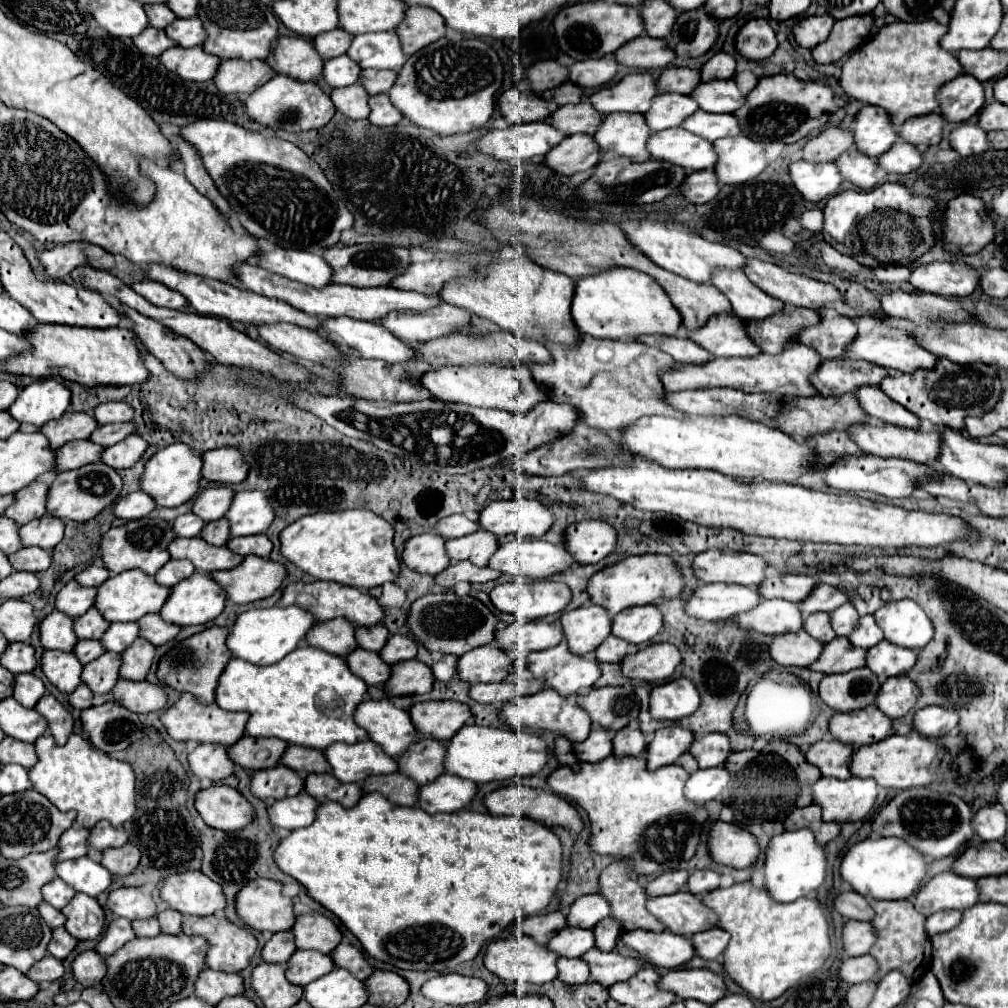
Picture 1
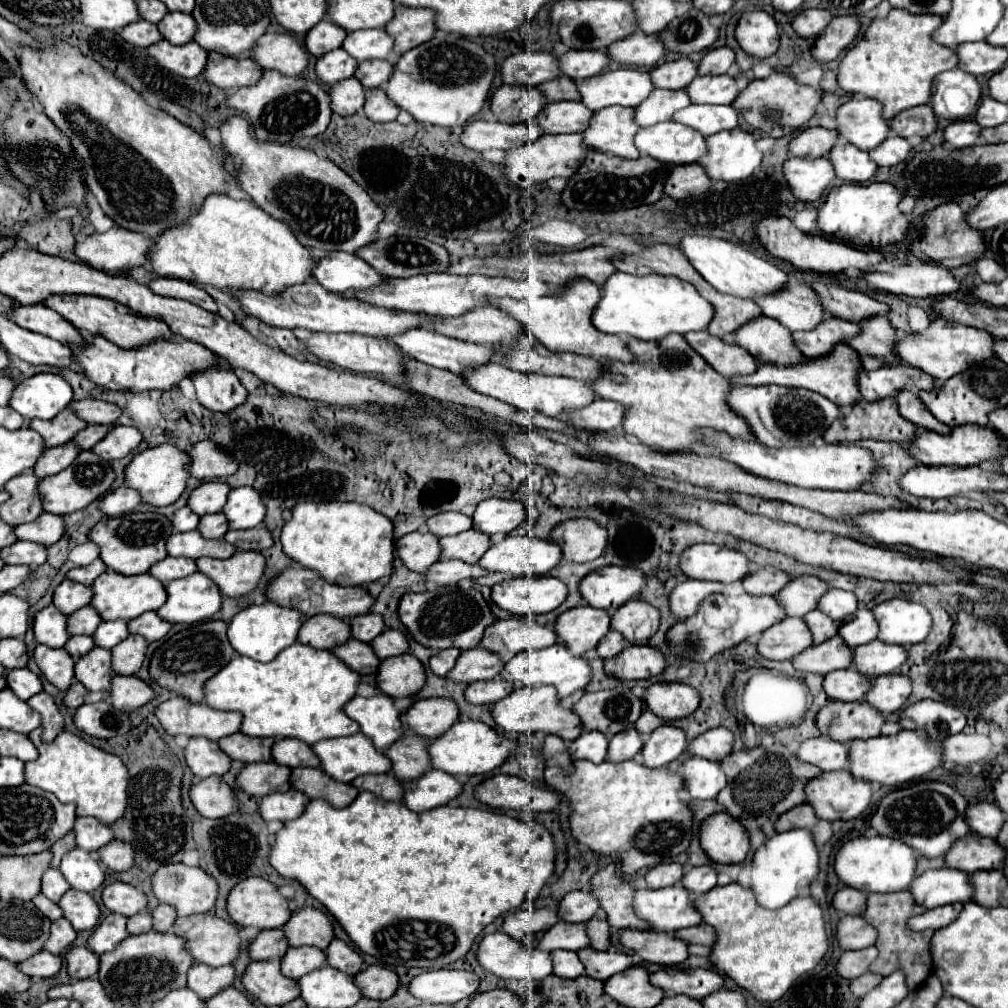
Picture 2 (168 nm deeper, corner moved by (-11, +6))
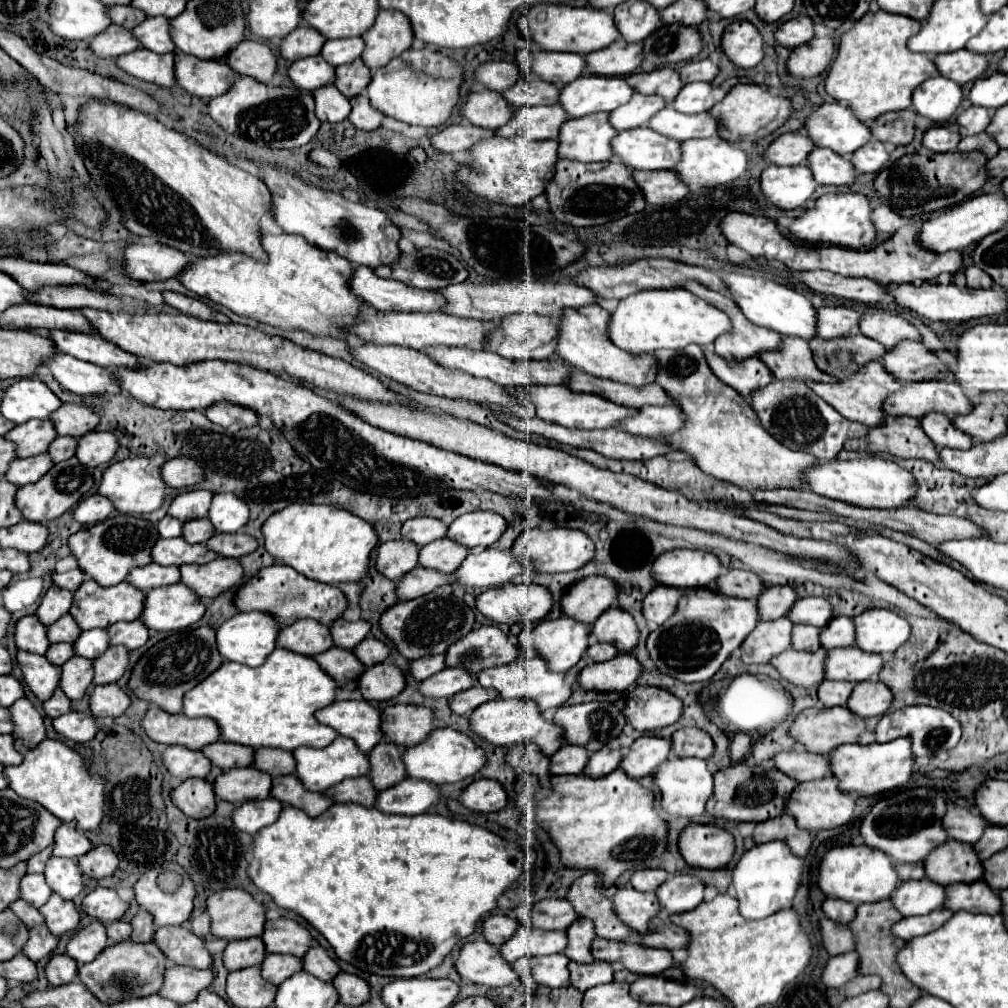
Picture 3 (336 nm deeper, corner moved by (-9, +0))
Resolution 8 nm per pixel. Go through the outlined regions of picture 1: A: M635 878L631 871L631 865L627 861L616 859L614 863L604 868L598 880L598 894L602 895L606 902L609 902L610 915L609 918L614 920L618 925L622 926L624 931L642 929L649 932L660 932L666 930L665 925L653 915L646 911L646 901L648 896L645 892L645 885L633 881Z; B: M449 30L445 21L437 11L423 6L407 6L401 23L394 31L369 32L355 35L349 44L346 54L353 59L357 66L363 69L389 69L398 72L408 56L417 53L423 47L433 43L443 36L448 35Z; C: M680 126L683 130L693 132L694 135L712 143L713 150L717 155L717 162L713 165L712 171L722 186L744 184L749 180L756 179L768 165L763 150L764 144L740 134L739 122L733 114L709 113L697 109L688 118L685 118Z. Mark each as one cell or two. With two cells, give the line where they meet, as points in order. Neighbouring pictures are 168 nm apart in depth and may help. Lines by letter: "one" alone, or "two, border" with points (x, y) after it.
A: one
B: two, border (394, 29), (400, 43), (400, 48), (407, 56)
C: two, border (739, 134), (722, 136), (712, 143)

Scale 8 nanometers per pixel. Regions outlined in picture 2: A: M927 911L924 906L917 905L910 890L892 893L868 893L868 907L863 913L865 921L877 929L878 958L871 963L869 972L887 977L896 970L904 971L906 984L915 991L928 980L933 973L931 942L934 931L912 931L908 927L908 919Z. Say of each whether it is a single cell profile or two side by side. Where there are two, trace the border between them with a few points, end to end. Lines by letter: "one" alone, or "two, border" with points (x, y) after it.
A: one

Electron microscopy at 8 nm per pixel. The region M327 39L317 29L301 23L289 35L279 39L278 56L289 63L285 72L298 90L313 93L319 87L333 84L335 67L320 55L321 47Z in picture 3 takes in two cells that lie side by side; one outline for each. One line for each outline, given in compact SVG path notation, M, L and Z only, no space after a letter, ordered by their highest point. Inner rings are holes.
M301 23L290 31L289 35L279 39L277 44L280 43L280 51L277 49L277 53L287 63L291 63L303 57L318 55L326 41L327 39L320 35L317 29Z
M322 55L303 57L289 63L285 72L298 90L313 93L319 87L333 84L335 67L328 64Z

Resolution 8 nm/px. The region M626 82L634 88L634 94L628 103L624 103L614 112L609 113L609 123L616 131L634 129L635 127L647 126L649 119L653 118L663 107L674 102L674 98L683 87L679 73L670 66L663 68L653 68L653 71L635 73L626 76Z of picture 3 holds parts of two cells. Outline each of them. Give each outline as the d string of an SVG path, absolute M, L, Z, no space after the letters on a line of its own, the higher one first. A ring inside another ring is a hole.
M670 66L653 68L653 71L635 73L626 76L626 82L637 93L643 95L659 95L668 105L674 102L674 98L683 87L679 73Z
M634 92L628 103L609 113L609 123L616 131L647 126L649 119L668 104L659 95L643 95Z

